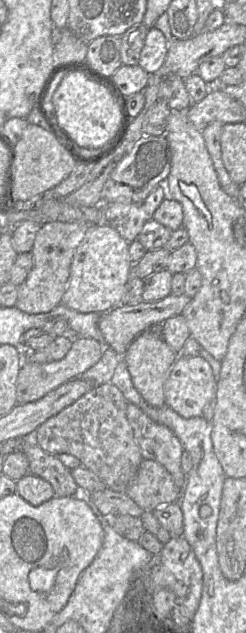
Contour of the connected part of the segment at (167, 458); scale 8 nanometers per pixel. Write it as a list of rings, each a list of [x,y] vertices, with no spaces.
[[[129,402],[126,417],[143,459],[154,460],[163,465],[182,490],[187,475],[181,468],[183,446],[177,436],[167,426],[153,421],[138,406]]]

